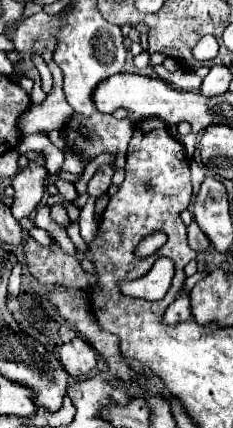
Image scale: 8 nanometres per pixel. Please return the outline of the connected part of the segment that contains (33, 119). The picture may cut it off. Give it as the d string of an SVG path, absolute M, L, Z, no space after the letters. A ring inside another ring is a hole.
M50 61L48 69L52 73L52 91L48 93L48 97L44 99L44 103L30 107L18 121L18 129L24 135L30 133L50 133L54 129L62 129L64 123L68 123L68 119L72 117L72 107L68 107L66 99L64 99L64 91L62 91L62 71L60 67Z

